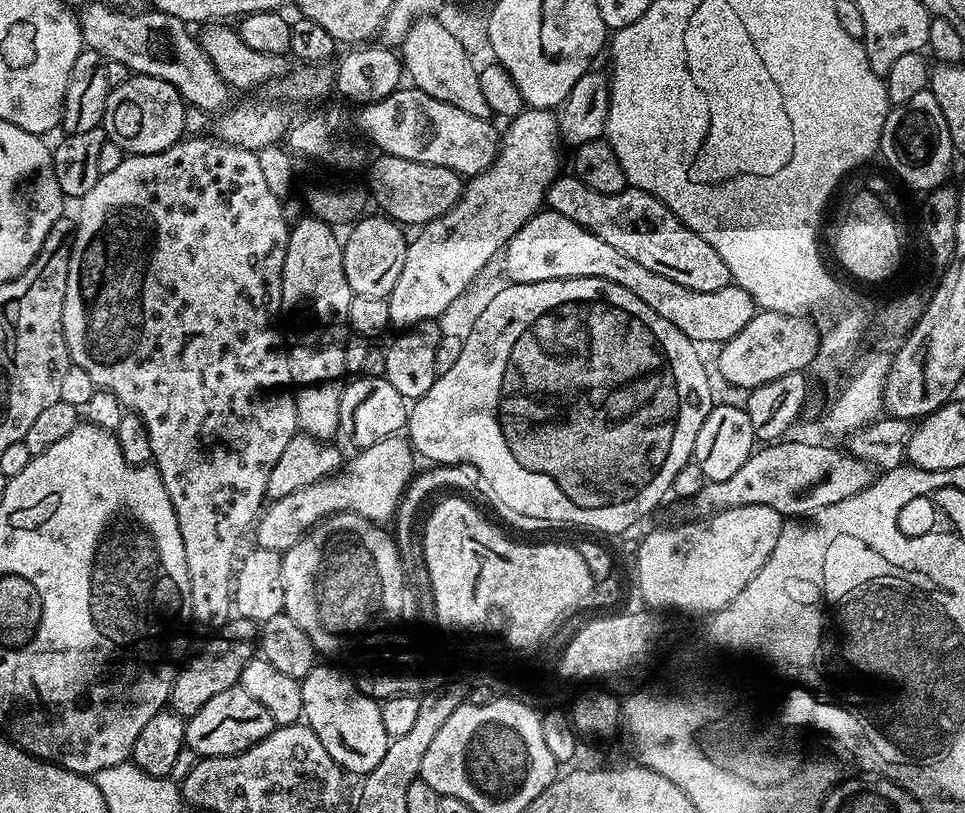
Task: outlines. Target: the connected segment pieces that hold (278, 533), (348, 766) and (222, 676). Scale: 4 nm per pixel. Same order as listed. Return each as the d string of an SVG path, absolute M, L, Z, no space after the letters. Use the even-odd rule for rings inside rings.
M397 434L382 442L374 442L374 446L369 448L361 448L355 455L336 475L327 476L302 490L294 490L294 494L286 494L286 498L271 501L254 525L255 547L281 554L288 552L290 546L298 543L310 529L326 517L336 516L340 512L353 512L373 522L391 521L408 484L418 472L416 453L407 439Z
M318 666L306 674L306 678L300 681L302 686L302 706L304 707L303 719L308 727L318 734L318 742L326 746L326 754L330 754L332 761L339 767L343 768L345 773L352 774L357 772L360 778L367 776L378 762L386 755L388 749L388 735L386 726L382 726L382 714L380 713L380 704L360 691L355 683L352 684L336 668L324 668Z
M232 618L213 636L216 637L206 641L204 649L188 665L185 663L177 671L176 681L172 684L170 708L182 717L193 716L198 710L202 710L202 706L206 706L206 702L210 702L210 698L214 698L214 694L222 694L222 690L230 690L239 685L246 662L254 656L258 625L252 620Z

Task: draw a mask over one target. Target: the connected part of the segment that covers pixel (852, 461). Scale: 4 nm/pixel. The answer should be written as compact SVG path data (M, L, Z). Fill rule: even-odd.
M792 439L765 443L753 450L750 458L742 462L742 467L731 478L722 478L722 482L705 482L702 490L686 501L687 515L707 518L734 506L770 506L778 510L782 518L808 518L826 506L854 498L854 494L872 484L872 465L862 462L862 458L854 453Z

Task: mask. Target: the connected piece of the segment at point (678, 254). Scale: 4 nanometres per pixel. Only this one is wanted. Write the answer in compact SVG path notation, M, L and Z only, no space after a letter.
M561 174L548 189L546 204L551 211L578 222L578 226L602 238L602 242L614 246L614 250L622 250L626 258L634 258L646 270L654 270L654 274L663 274L681 286L690 286L690 290L729 287L732 275L726 262L718 258L718 250L687 228L661 200L641 188L629 186L618 194L598 194L575 174Z

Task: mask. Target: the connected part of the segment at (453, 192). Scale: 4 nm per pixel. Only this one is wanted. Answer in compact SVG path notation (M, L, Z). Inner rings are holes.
M383 154L377 157L372 164L372 173L369 174L367 183L370 185L371 199L389 220L394 220L401 226L423 226L446 214L446 210L450 210L460 201L465 181L454 170L446 166L410 162L410 158L394 158Z

